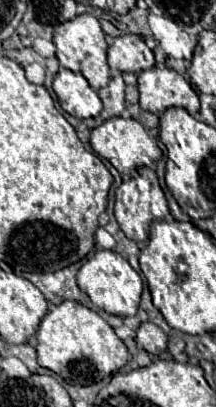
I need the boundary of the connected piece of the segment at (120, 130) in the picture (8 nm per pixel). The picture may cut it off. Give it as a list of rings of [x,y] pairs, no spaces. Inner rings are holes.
[[[115,116],[105,120],[101,126],[91,130],[91,146],[101,158],[109,160],[121,174],[127,174],[127,176],[135,176],[141,166],[153,166],[161,158],[161,148],[157,146],[157,142],[133,118]]]

